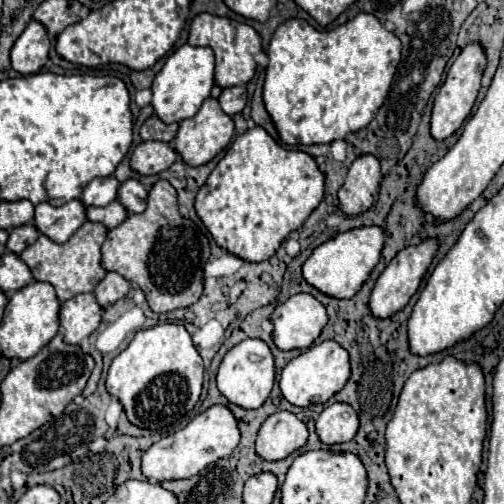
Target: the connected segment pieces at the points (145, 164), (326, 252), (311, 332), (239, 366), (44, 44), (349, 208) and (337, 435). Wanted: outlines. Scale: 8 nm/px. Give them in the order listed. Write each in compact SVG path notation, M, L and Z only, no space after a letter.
M150 140L134 148L132 168L144 176L152 176L170 168L170 164L174 164L176 158L178 158L178 152L168 142Z
M362 226L348 232L342 232L328 242L320 244L312 256L306 260L302 274L304 278L316 286L320 292L334 298L352 298L362 284L368 280L372 268L378 264L382 248L386 240L386 230L378 226Z
M294 294L278 304L270 316L274 324L274 342L280 350L310 348L326 326L328 314L312 294Z
M246 338L234 348L228 350L224 356L220 370L218 370L218 390L234 404L242 408L260 408L264 400L270 396L270 390L274 386L276 378L276 368L274 368L274 356L268 348L268 344L260 338Z
M32 20L10 52L12 68L20 74L36 74L48 60L48 52L50 40L46 28L42 28L42 24L38 24L36 20Z
M366 154L356 158L348 170L344 186L338 190L340 210L346 216L364 214L378 198L380 180L382 180L380 164L374 156Z
M334 402L324 408L316 420L316 432L324 444L338 444L348 442L356 436L360 426L360 418L350 408L350 404Z

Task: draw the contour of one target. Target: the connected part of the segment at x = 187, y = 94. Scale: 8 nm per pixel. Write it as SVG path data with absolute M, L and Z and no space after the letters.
M180 46L162 66L162 70L156 74L152 82L152 106L156 110L156 116L170 124L170 122L182 122L186 118L192 118L202 102L210 96L210 90L214 86L214 52L208 46Z

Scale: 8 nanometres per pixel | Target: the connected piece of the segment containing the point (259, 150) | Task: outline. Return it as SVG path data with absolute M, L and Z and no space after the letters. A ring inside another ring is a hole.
M254 126L232 142L224 158L208 176L206 184L198 190L196 212L218 246L226 248L246 262L264 262L274 256L274 252L290 232L298 230L304 224L304 220L318 208L322 198L324 174L320 172L316 160L306 152L280 146L262 126Z

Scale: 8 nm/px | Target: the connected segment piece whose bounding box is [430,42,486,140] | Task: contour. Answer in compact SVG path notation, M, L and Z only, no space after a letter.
M472 42L472 44L464 46L460 56L452 62L452 66L448 70L448 76L446 76L446 82L442 84L442 88L438 90L438 94L434 98L432 126L430 126L434 138L438 138L438 140L448 138L468 118L468 114L472 112L472 106L476 102L478 90L480 90L480 78L482 78L484 68L486 68L486 52L484 52L484 48L478 42Z

